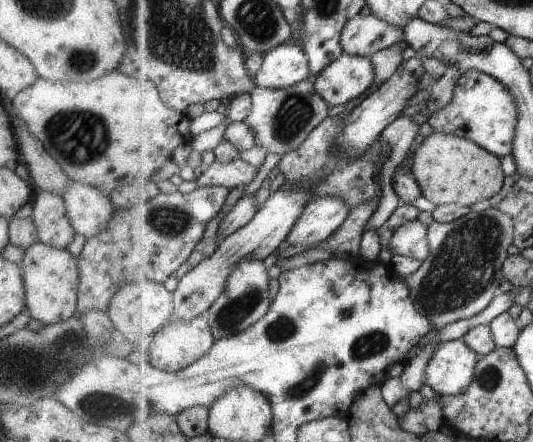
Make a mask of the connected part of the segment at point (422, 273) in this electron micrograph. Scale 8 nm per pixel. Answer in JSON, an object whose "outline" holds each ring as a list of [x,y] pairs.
{"outline":[[[493,206],[485,211],[471,211],[450,223],[434,220],[430,224],[432,253],[413,273],[401,276],[412,288],[411,298],[417,310],[431,319],[431,331],[470,319],[492,304],[505,280],[503,266],[509,258],[507,250],[514,244],[514,232],[514,218]]]}

